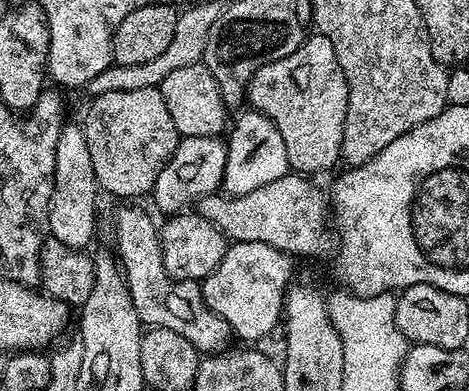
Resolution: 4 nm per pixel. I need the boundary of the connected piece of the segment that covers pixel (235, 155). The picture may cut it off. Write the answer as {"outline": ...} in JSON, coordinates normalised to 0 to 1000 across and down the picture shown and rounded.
{"outline":[[[527,279],[503,315],[499,307],[480,363],[484,409],[473,486],[486,501],[529,499],[539,494],[539,483],[557,483],[561,473],[574,473],[578,463],[591,463],[614,445],[608,361],[599,361],[599,340],[591,340],[591,325],[552,284]]]}

